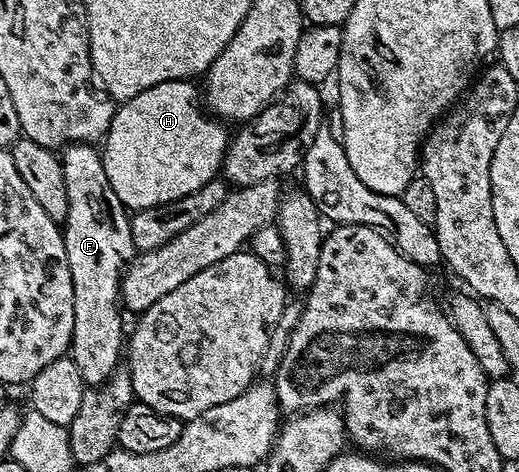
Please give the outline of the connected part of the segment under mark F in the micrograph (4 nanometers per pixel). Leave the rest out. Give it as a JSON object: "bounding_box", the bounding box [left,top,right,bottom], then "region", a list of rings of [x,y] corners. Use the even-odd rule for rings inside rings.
{"bounding_box":[60,144,135,386],"region":[[[69,144],[60,153],[61,165],[63,166],[63,182],[67,182],[67,218],[63,225],[63,235],[65,237],[65,249],[67,250],[67,266],[71,266],[71,286],[73,287],[73,305],[75,306],[75,326],[73,327],[73,337],[69,343],[68,355],[79,366],[79,374],[84,378],[86,385],[101,386],[106,383],[105,379],[117,368],[117,359],[123,356],[123,336],[121,340],[121,312],[123,313],[123,277],[135,255],[135,249],[131,242],[131,226],[129,225],[130,213],[123,202],[111,190],[107,182],[107,170],[101,161],[101,153],[91,144]]]}

